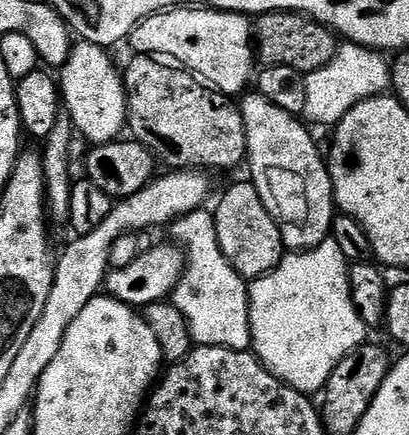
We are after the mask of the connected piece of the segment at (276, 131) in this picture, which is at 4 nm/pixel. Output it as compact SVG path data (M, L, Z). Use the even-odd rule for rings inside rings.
M246 92L240 98L239 108L245 124L245 152L250 173L248 176L255 191L259 193L263 207L267 209L277 225L282 246L289 251L314 249L330 236L335 216L333 184L329 178L327 161L322 150L321 153L317 150L317 145L313 142L312 135L308 133L309 129L304 120L287 111L279 111L279 107L275 107L275 103L267 103L267 99L263 99L261 93Z

